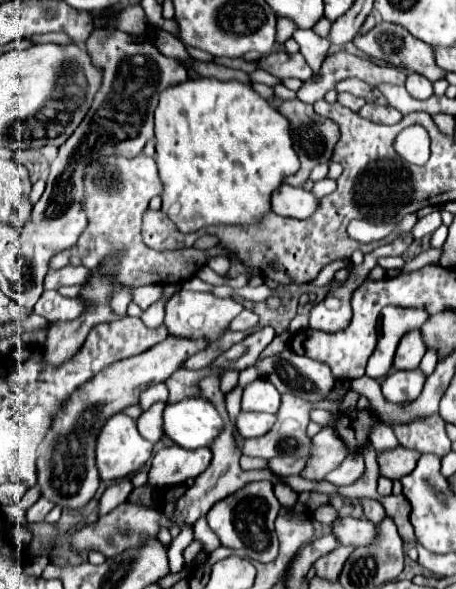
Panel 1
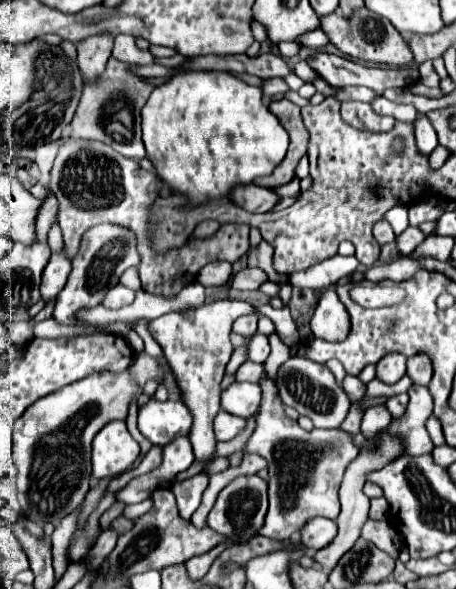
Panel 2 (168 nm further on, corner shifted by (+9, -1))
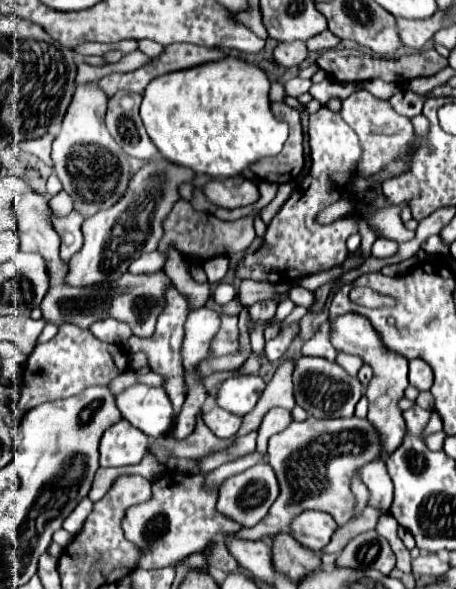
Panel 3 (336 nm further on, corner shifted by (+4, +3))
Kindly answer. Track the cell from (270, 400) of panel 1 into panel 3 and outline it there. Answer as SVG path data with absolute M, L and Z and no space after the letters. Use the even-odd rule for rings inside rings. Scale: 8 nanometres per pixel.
M232 376L218 388L216 404L236 416L246 416L256 406L264 386L260 376Z

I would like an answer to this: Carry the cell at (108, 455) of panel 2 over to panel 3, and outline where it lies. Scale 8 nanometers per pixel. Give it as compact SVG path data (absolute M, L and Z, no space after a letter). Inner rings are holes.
M128 420L112 424L100 440L100 466L138 464L148 450L148 438Z

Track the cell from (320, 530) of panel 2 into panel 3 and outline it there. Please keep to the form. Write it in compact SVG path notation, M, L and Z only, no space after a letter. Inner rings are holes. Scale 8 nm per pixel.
M314 510L298 514L292 522L294 538L304 548L310 548L314 552L322 550L330 542L336 528L338 528L338 524L334 522L334 518L330 518L330 514L314 512Z

